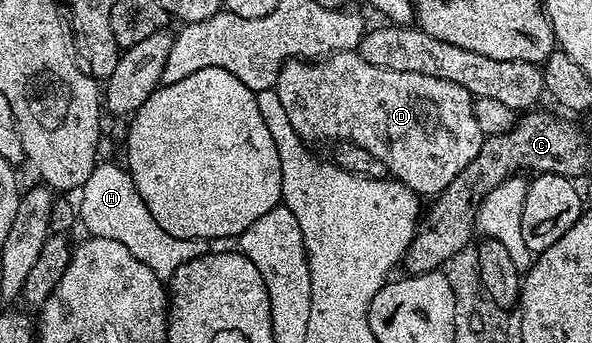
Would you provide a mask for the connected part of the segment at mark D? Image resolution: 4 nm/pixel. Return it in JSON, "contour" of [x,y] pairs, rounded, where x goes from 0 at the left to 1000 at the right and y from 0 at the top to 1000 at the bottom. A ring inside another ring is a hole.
{"contour":[[[579,146],[576,157],[564,157],[539,175],[488,175],[481,181],[463,259],[470,292],[476,292],[476,315],[483,315],[483,338],[490,350],[497,385],[503,385],[503,397],[515,417],[547,414],[552,402],[561,402],[559,408],[608,423],[610,431],[625,443],[625,452],[652,478],[657,510],[667,528],[693,545],[704,571],[718,571],[716,566],[740,571],[747,563],[760,536],[760,525],[767,525],[767,513],[774,513],[780,501],[780,490],[787,490],[787,478],[794,478],[794,466],[801,466],[801,455],[807,455],[821,399],[814,373],[807,373],[807,350],[797,312],[801,277],[787,257],[780,257],[780,245],[767,245],[760,233],[747,233],[733,222],[713,222],[706,210],[672,210],[659,198],[639,198],[639,187],[618,187],[618,175],[611,175],[608,155],[591,146]]]}

